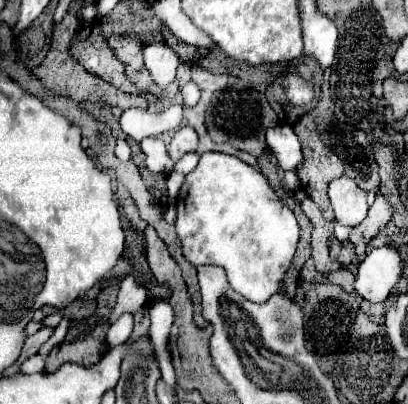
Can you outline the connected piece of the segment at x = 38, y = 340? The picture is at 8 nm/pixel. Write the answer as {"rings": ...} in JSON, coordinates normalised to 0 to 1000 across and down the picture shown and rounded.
{"rings":[[[103,809],[88,829],[78,829],[78,834],[64,834],[64,849],[59,849],[59,864],[54,864],[54,879],[49,879],[49,889],[44,889],[44,899],[54,903],[69,884],[78,884],[78,879],[88,879],[93,874],[93,864],[127,834],[127,824],[132,824],[132,814],[127,809]]]}

